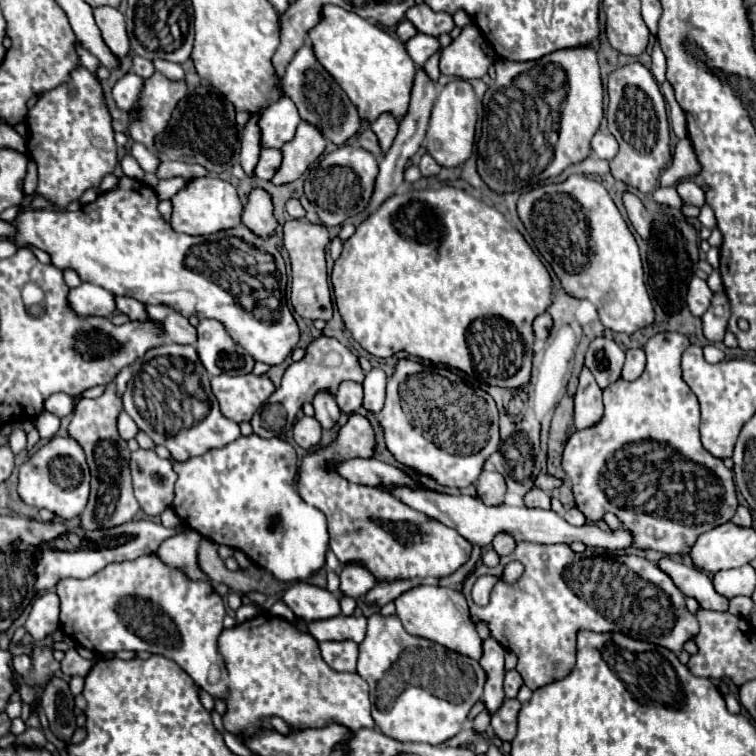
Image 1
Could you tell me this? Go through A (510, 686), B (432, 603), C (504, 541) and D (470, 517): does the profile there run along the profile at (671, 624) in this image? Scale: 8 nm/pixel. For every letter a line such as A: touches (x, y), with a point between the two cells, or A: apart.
A: touches (520, 675)
B: touches (468, 607)
C: touches (511, 552)
D: touches (543, 543)

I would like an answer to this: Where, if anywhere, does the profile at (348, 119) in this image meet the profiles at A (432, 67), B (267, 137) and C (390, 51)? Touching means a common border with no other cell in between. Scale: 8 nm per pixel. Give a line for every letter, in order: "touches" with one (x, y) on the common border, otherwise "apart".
A: apart
B: touches (294, 104)
C: touches (335, 80)

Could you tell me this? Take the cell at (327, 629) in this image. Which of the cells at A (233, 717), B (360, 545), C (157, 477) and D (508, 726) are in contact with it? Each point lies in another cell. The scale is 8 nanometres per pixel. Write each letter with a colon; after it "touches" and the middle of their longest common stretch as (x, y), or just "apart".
A: touches (313, 637)
B: apart
C: apart
D: apart

